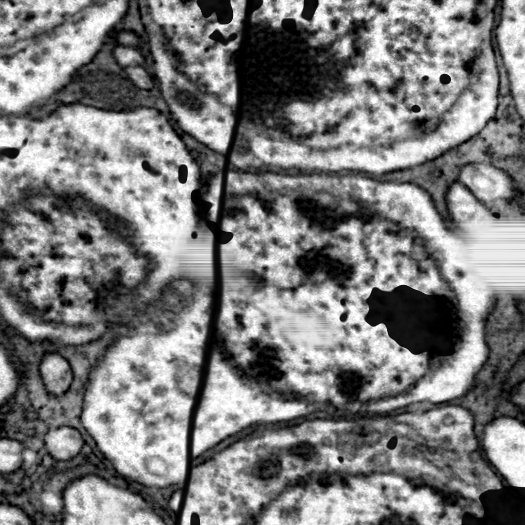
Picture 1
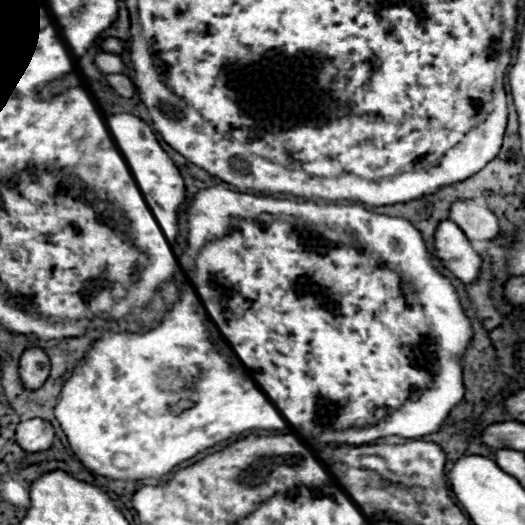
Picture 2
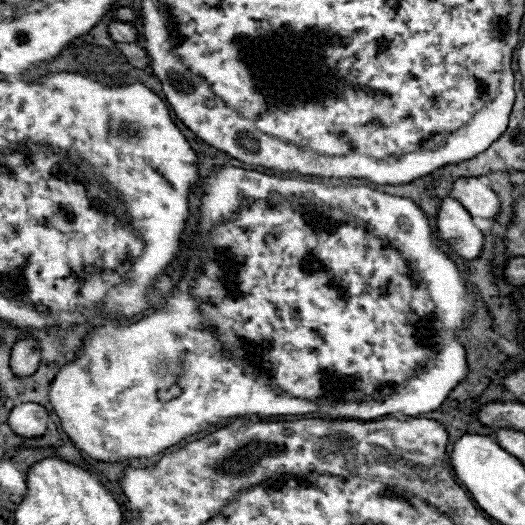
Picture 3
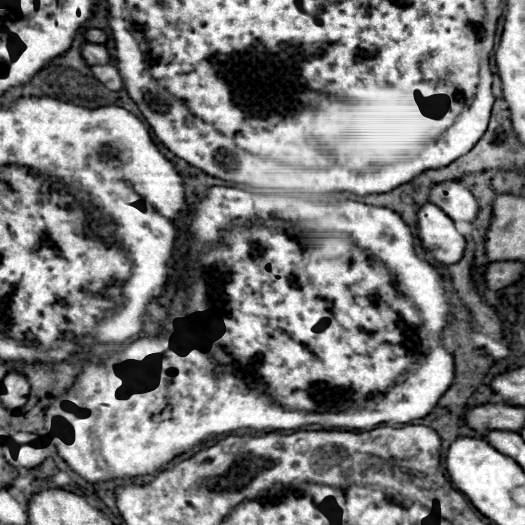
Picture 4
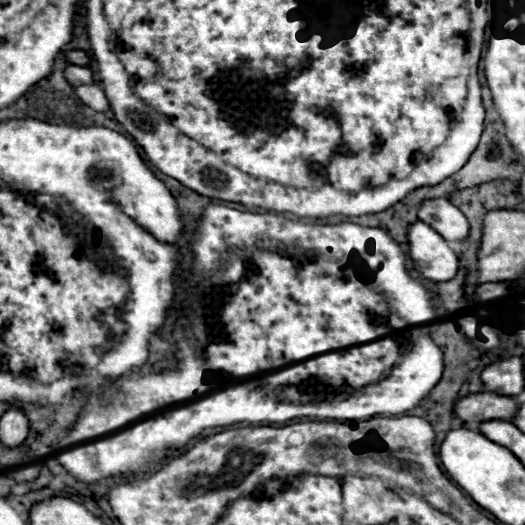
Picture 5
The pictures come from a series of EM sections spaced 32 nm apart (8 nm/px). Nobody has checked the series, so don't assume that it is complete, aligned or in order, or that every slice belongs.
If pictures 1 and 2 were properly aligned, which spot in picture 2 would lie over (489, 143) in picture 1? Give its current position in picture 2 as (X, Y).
(489, 182)

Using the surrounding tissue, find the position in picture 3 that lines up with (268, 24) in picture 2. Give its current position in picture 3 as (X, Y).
(278, 1)

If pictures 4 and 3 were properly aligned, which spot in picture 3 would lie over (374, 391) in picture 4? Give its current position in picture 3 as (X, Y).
(380, 381)

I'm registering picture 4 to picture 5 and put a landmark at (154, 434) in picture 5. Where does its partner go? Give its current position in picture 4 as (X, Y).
(158, 434)

